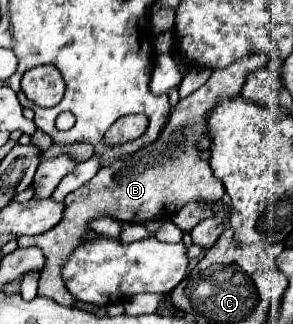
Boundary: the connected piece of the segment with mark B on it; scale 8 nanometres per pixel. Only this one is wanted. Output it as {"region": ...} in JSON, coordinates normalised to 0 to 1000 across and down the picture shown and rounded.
{"region":[[[843,167],[843,179],[823,179],[816,191],[795,191],[788,204],[761,216],[734,216],[720,241],[666,278],[652,296],[618,309],[618,333],[604,333],[604,358],[584,358],[563,383],[549,420],[509,444],[468,463],[447,488],[399,494],[392,506],[345,519],[297,568],[263,580],[256,593],[235,593],[222,605],[222,648],[208,685],[140,728],[72,728],[65,759],[126,759],[147,772],[160,809],[140,840],[133,864],[133,914],[160,914],[215,944],[249,944],[256,920],[229,901],[208,827],[215,809],[235,796],[235,784],[283,747],[276,728],[304,716],[297,691],[311,673],[365,667],[379,660],[406,685],[502,685],[515,673],[577,673],[590,667],[618,636],[659,617],[700,617],[734,623],[754,617],[768,599],[768,580],[747,549],[727,543],[713,500],[679,488],[672,432],[706,420],[706,346],[747,321],[761,302],[788,302],[823,290],[836,235],[857,216],[877,216],[904,204],[918,185],[911,167]]]}

